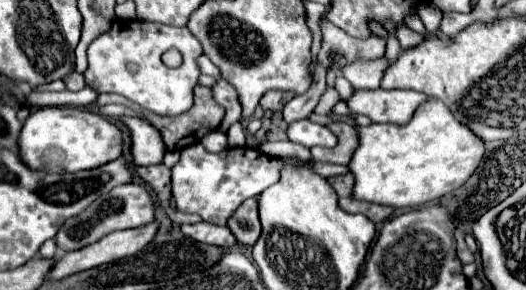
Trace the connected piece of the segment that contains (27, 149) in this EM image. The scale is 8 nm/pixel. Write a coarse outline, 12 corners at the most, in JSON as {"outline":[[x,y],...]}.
{"outline":[[42,107],[18,145],[28,167],[74,173],[118,159],[120,127],[82,107]]}

